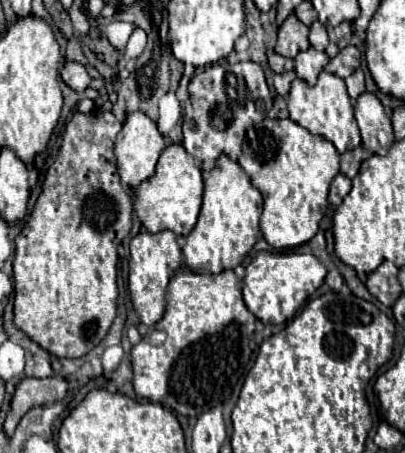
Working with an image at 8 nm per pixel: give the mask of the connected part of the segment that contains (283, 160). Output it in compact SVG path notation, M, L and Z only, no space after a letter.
M263 119L255 125L253 137L249 135L243 143L243 155L239 157L239 165L249 175L251 183L259 189L265 199L263 215L261 215L261 233L265 241L281 251L293 249L307 243L319 229L319 221L327 209L327 191L333 177L339 173L339 153L333 143L325 141L319 135L311 135L307 129L299 127L291 119Z

